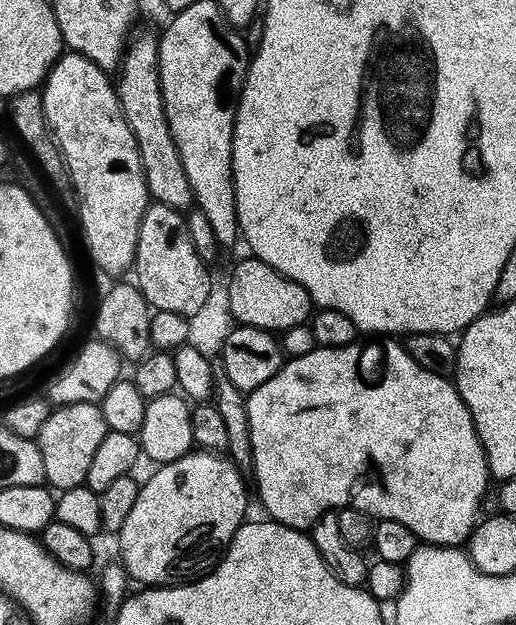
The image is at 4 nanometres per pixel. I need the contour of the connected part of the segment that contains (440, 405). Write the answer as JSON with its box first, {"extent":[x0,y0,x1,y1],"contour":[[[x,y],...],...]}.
{"extent":[247,339,489,547],"contour":[[[363,339],[353,345],[346,345],[345,347],[337,347],[336,349],[320,349],[315,348],[309,351],[309,355],[301,355],[300,357],[293,357],[284,360],[283,365],[277,371],[277,375],[273,375],[273,379],[269,379],[265,383],[261,383],[261,387],[257,387],[247,398],[247,433],[251,437],[255,437],[255,442],[251,445],[251,465],[255,468],[255,485],[253,481],[253,489],[259,492],[259,501],[263,504],[263,509],[268,518],[273,521],[279,521],[283,525],[288,525],[294,529],[301,529],[304,531],[310,530],[311,526],[315,524],[315,520],[321,516],[322,513],[330,513],[340,509],[356,509],[358,512],[365,513],[371,519],[378,519],[381,521],[396,521],[397,523],[405,523],[405,527],[409,527],[409,531],[413,531],[413,535],[420,542],[428,545],[450,545],[452,547],[459,547],[466,542],[467,538],[471,536],[477,522],[480,520],[481,512],[479,513],[479,504],[483,501],[483,496],[487,493],[487,481],[489,482],[489,470],[487,468],[487,456],[481,447],[481,439],[475,430],[473,423],[473,415],[469,415],[469,407],[465,407],[465,399],[461,399],[461,395],[456,391],[454,384],[448,378],[437,375],[433,371],[425,371],[425,367],[417,367],[417,363],[413,360],[413,355],[407,353],[406,348],[402,344],[399,345],[398,340],[395,339]]]}

